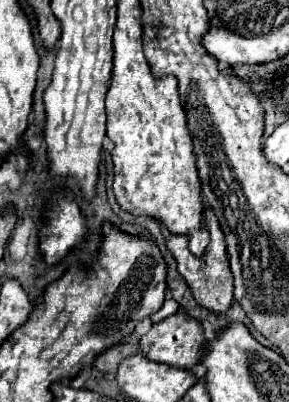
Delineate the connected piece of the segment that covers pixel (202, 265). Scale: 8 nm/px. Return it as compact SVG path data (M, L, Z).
M206 210L206 220L204 224L208 226L210 230L210 244L208 244L208 250L206 250L206 256L204 258L196 258L196 256L190 256L190 250L188 250L188 238L186 236L172 236L172 234L166 234L166 242L168 242L168 250L174 254L176 262L178 262L178 272L182 274L182 278L186 280L194 300L214 312L214 314L226 314L228 308L232 306L234 302L234 296L232 296L232 272L230 272L230 264L228 264L228 252L226 252L226 242L224 242L224 232L220 230L220 224L214 216L212 210Z

